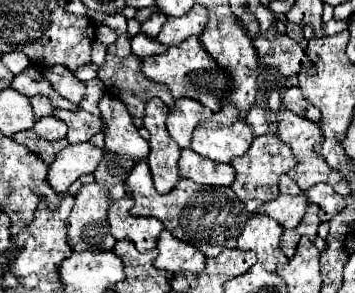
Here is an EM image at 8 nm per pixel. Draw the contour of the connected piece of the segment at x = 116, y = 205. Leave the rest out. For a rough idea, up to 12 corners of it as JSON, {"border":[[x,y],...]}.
{"border":[[131,198],[115,200],[109,226],[115,240],[139,252],[155,248],[163,224],[135,218]]}

